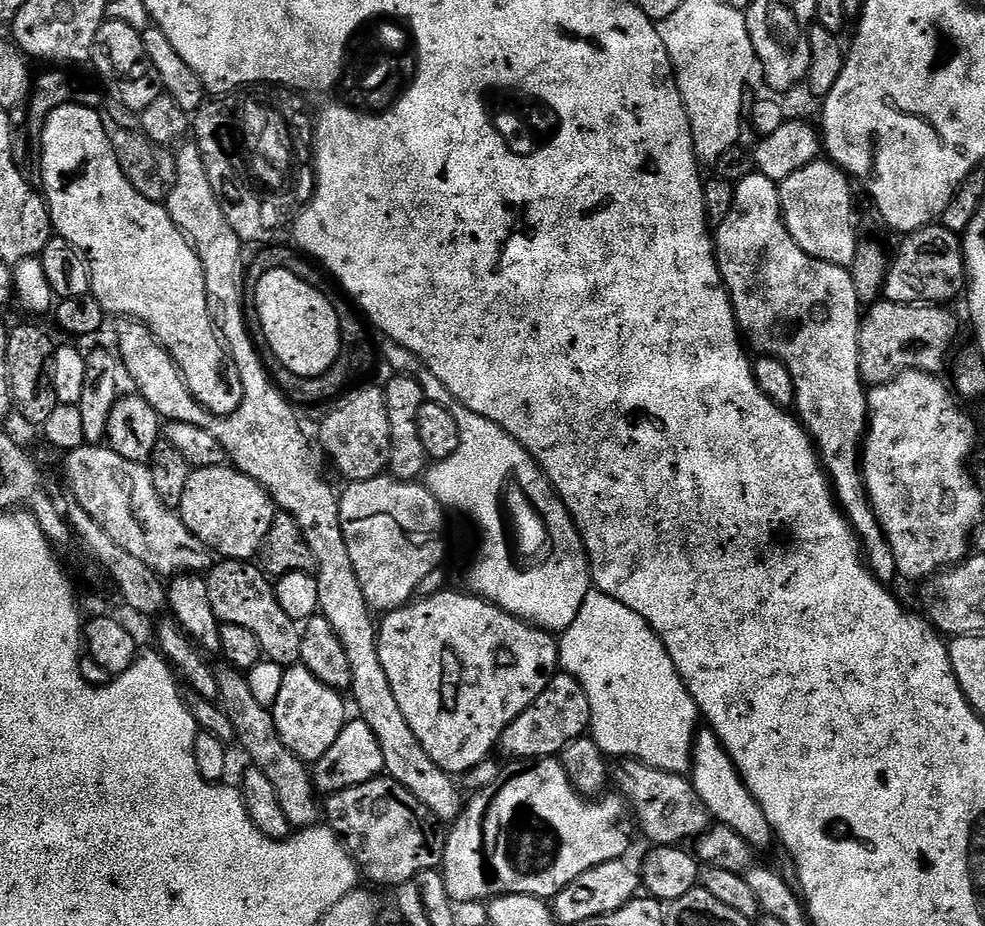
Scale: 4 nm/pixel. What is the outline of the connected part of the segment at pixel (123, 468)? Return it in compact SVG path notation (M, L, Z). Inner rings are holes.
M82 445L65 455L64 470L72 490L73 501L93 518L122 550L129 551L140 562L145 562L157 575L170 578L174 575L203 573L212 562L209 549L181 522L179 515L170 512L162 502L163 497L153 484L151 469L145 464L122 458L107 445Z

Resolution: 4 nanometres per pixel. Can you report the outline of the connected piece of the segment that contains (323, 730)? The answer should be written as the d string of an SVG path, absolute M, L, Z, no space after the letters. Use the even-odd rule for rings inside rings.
M293 666L285 671L282 691L272 707L272 717L282 742L299 760L315 762L326 754L326 750L330 750L330 746L334 746L350 716L344 709L344 700L341 693L318 682L318 678L302 666Z

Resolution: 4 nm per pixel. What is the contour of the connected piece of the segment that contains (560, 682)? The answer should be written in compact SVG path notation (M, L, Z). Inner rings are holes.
M557 674L546 686L546 690L542 690L542 694L538 694L538 698L534 698L534 702L530 702L530 706L526 706L526 710L522 710L522 714L518 714L518 718L514 718L510 726L506 726L506 730L500 736L498 752L512 760L524 760L520 762L556 758L570 741L585 735L589 728L590 698L586 698L586 690L582 690L582 686L574 677Z

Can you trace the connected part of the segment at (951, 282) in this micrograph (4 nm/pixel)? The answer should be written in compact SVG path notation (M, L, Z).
M937 222L909 232L903 237L900 249L895 249L891 257L883 299L899 304L947 305L966 288L966 269L964 267L964 246L961 237L946 230L943 223Z

